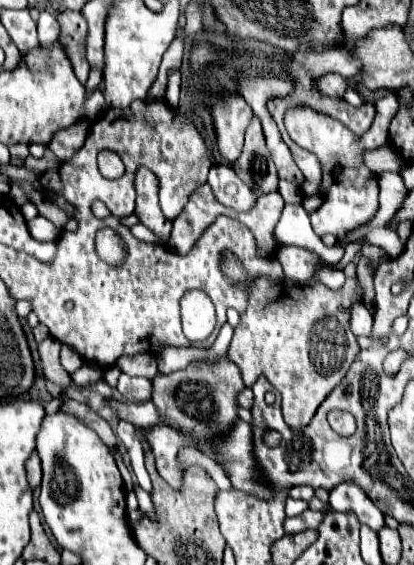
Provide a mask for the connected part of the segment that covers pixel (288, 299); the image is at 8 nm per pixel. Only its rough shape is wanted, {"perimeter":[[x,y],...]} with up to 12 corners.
{"perimeter":[[255,280],[227,356],[295,430],[345,378],[355,280]]}

